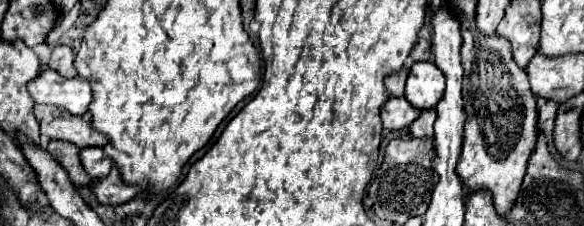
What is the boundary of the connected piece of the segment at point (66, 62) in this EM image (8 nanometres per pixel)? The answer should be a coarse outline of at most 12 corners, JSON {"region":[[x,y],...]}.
{"region":[[71,47],[51,51],[47,67],[61,77],[75,77]]}

